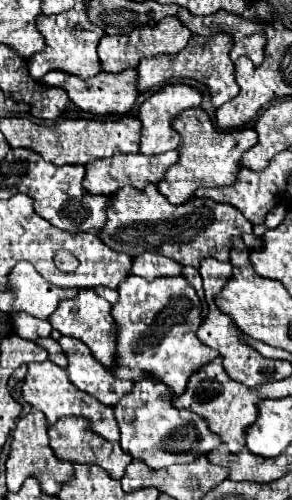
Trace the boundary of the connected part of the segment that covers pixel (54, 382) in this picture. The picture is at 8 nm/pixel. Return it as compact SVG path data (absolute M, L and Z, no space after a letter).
M49 360L29 364L27 376L25 376L25 382L23 382L23 388L21 388L21 396L27 404L31 404L35 410L45 414L49 426L55 424L61 416L81 416L81 418L87 418L89 424L93 424L93 432L97 432L99 436L105 436L107 440L113 440L113 442L119 440L119 428L117 428L115 416L113 416L113 408L99 404L99 400L95 400L93 396L89 396L85 392L79 392L69 382L67 370L59 368L57 364L53 364Z

